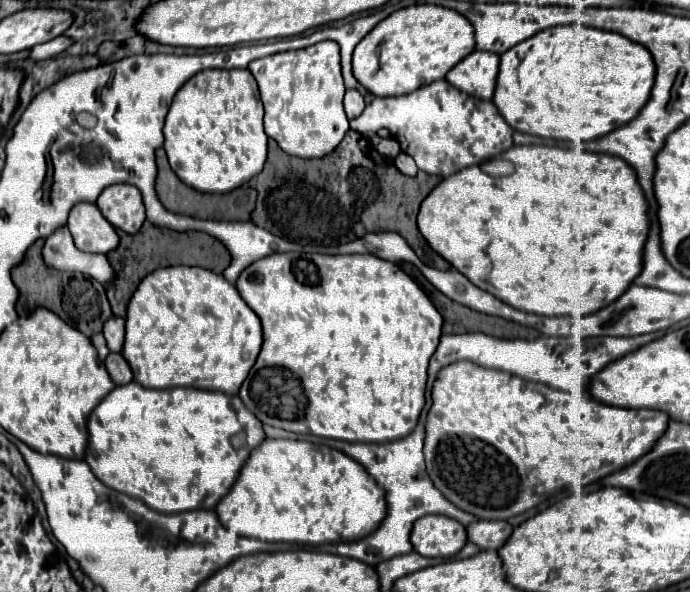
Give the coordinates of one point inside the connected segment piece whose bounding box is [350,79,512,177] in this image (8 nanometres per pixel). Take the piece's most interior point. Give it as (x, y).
(444, 130)

